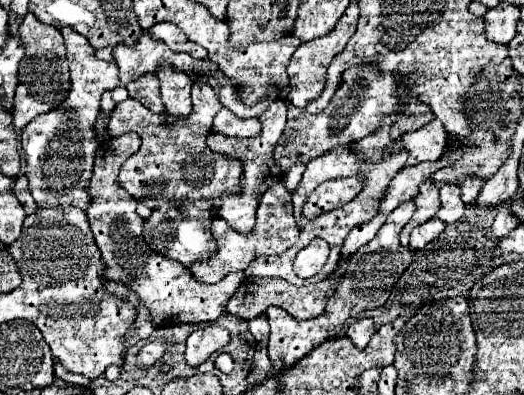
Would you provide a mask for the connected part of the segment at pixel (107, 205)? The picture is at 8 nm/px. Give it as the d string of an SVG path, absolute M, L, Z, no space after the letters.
M128 132L120 138L108 138L100 142L96 150L94 172L88 184L88 194L92 198L86 216L94 234L94 240L102 252L102 260L106 264L104 278L126 284L134 290L140 300L148 306L150 316L156 328L164 328L170 324L204 324L214 322L222 316L228 298L238 290L244 282L244 272L232 272L222 282L216 284L200 284L192 278L190 270L172 258L164 258L156 254L142 236L144 220L136 214L136 200L118 186L118 170L122 162L126 162L136 150L140 150L140 136L136 132Z

